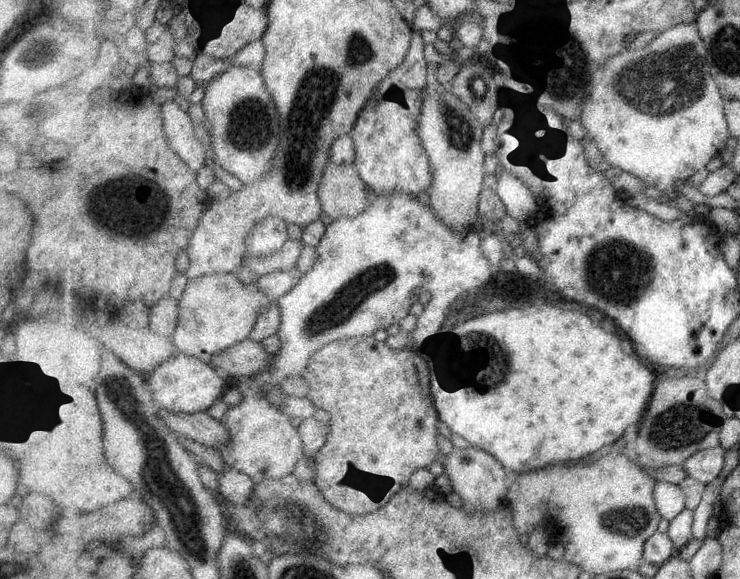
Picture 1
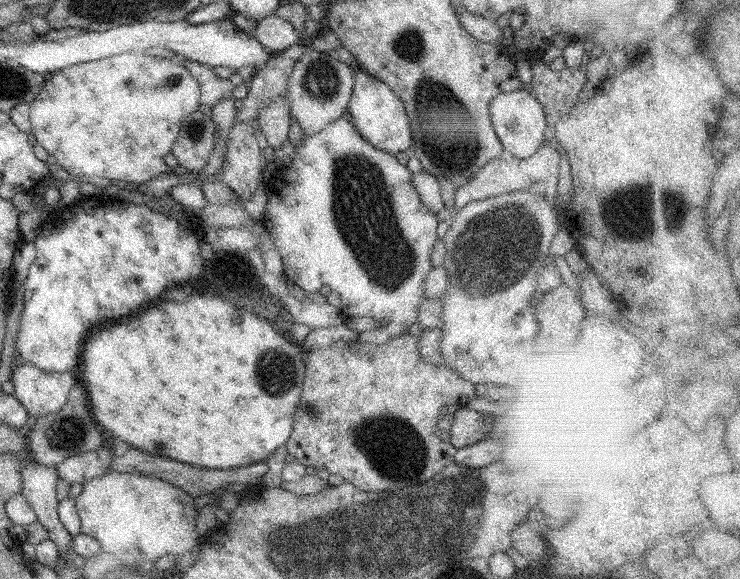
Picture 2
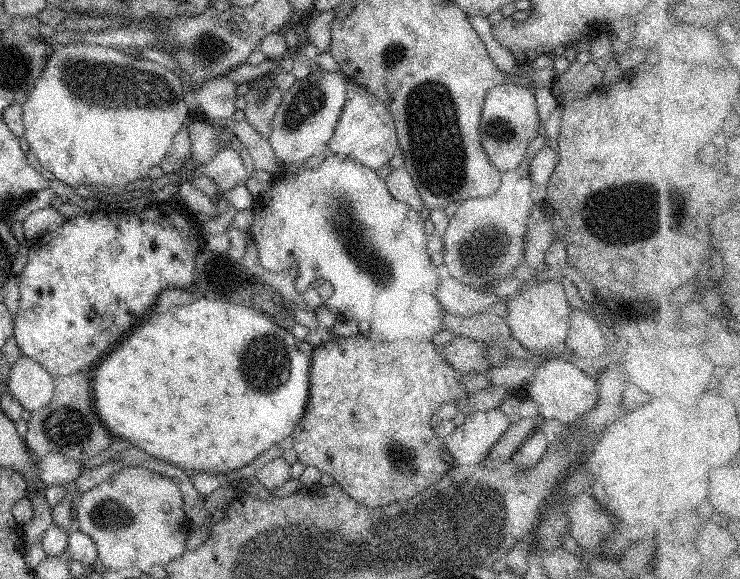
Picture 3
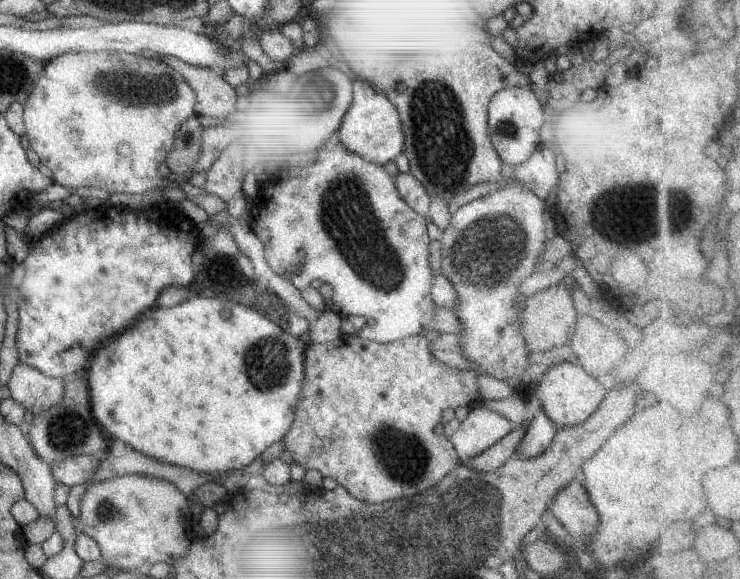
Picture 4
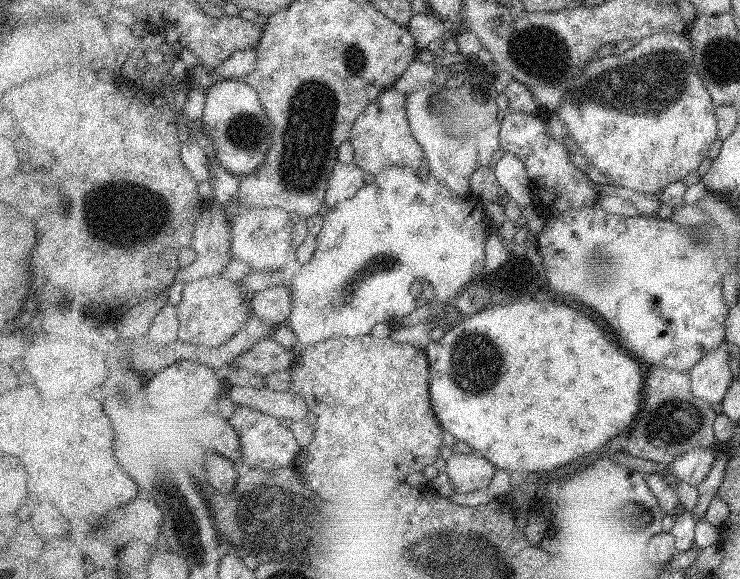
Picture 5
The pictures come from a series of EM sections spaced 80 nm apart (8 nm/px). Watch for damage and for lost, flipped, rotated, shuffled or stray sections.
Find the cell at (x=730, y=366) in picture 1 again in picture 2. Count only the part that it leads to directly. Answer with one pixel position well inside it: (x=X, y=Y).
(x=40, y=394)

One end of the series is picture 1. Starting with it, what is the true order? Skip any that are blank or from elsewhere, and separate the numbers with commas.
1, 5, 3, 4, 2

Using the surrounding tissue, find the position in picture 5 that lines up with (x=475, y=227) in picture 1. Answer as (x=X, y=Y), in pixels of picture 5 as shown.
(x=476, y=212)

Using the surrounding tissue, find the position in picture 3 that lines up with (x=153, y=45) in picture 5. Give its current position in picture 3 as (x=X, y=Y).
(x=586, y=45)

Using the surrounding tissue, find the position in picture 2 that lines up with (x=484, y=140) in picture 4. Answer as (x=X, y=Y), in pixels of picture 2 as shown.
(x=486, y=139)

